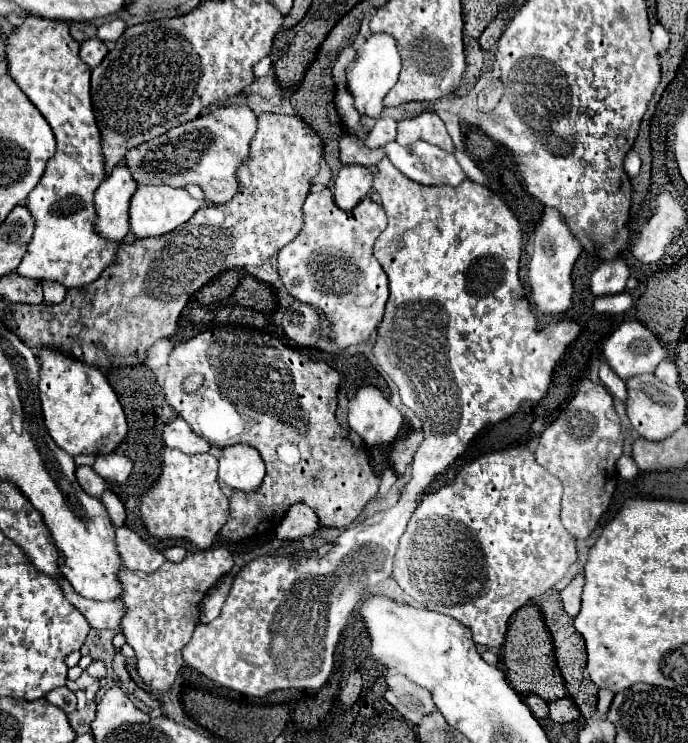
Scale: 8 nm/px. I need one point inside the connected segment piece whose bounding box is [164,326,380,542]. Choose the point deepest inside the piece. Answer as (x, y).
(269, 396)

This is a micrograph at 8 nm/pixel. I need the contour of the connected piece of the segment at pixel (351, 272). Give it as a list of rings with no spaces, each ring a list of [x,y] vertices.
[[[328,188],[318,194],[310,192],[302,206],[302,214],[302,230],[290,244],[286,244],[278,252],[278,274],[292,298],[310,304],[326,314],[330,322],[330,340],[340,350],[346,350],[348,346],[368,340],[368,336],[378,328],[384,316],[384,304],[388,300],[388,278],[372,254],[372,244],[386,228],[386,214],[384,208],[372,198],[364,198],[354,210],[344,212],[334,204],[334,194]]]

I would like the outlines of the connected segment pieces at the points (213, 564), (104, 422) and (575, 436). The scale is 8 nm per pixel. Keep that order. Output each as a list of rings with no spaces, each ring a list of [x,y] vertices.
[[[218,546],[198,552],[188,552],[188,556],[178,562],[164,562],[156,572],[132,572],[128,568],[120,568],[118,580],[122,584],[122,596],[118,596],[126,606],[124,622],[120,622],[120,630],[126,636],[126,644],[130,644],[136,652],[136,668],[144,678],[146,686],[150,686],[152,694],[164,694],[178,670],[182,668],[182,648],[192,638],[198,618],[198,604],[230,568],[232,554]]]
[[[40,350],[40,400],[48,434],[72,456],[78,454],[110,454],[128,432],[124,410],[96,366],[76,362],[58,350]]]
[[[586,378],[576,386],[568,406],[540,436],[534,458],[562,482],[562,524],[574,538],[588,538],[610,504],[616,486],[616,460],[622,456],[622,440],[620,418],[610,392]]]

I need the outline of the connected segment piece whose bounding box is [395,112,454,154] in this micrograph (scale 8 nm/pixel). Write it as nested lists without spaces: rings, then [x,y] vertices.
[[[424,112],[416,118],[398,122],[395,141],[400,146],[410,146],[418,140],[430,142],[430,144],[434,144],[434,146],[438,146],[450,154],[454,152],[454,144],[446,132],[446,126],[434,112]]]

